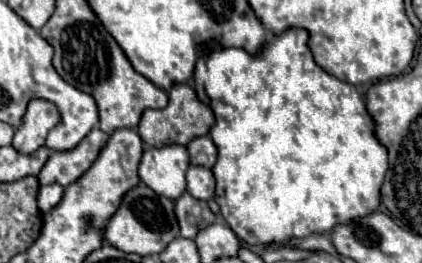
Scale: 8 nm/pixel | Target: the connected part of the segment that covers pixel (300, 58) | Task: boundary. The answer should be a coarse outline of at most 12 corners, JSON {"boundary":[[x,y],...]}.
{"boundary":[[304,29],[204,53],[248,245],[374,213],[388,149]]}

